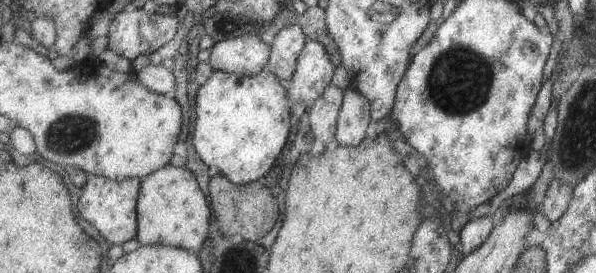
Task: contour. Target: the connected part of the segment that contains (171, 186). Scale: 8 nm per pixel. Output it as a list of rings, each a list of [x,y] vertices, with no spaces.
[[[169,164],[143,178],[137,209],[137,240],[140,245],[172,245],[198,254],[208,240],[213,210],[204,196],[204,191],[198,186],[196,175],[186,167]]]

